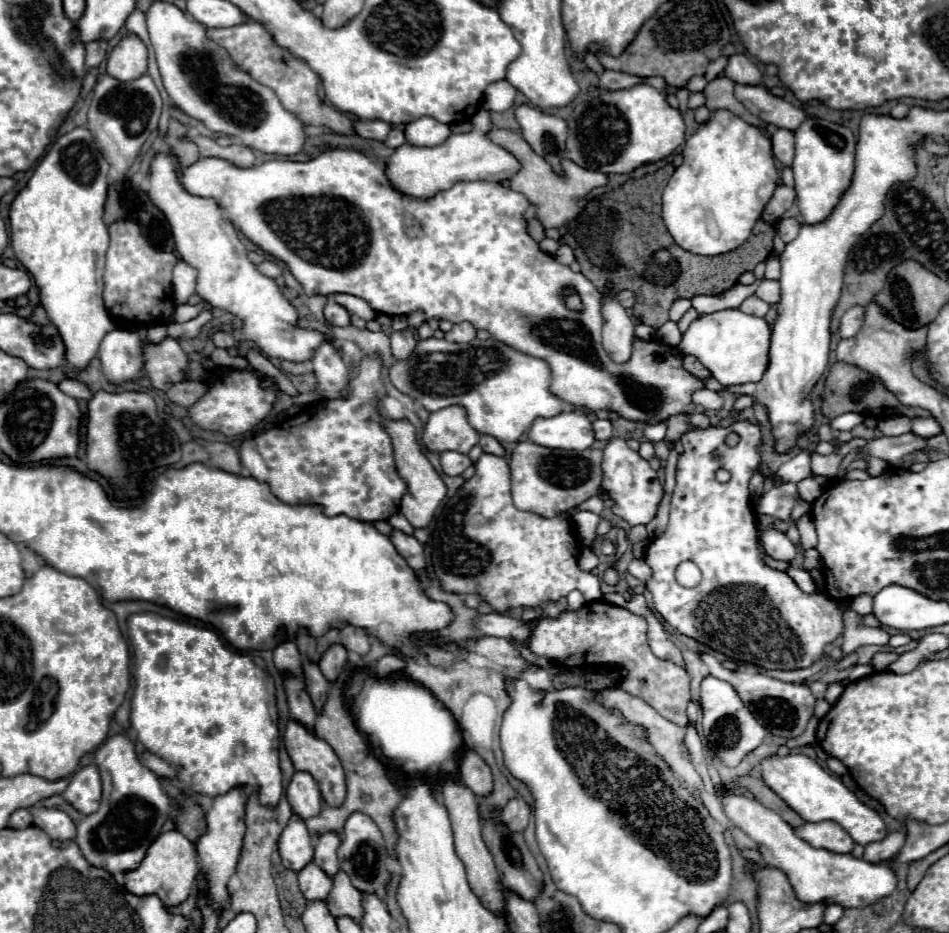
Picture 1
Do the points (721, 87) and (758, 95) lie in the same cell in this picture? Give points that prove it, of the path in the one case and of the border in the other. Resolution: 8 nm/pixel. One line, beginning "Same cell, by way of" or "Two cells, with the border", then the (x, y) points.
Two cells, with the border (735, 85), (734, 96), (736, 100), (739, 100), (752, 114), (764, 120), (767, 125)

